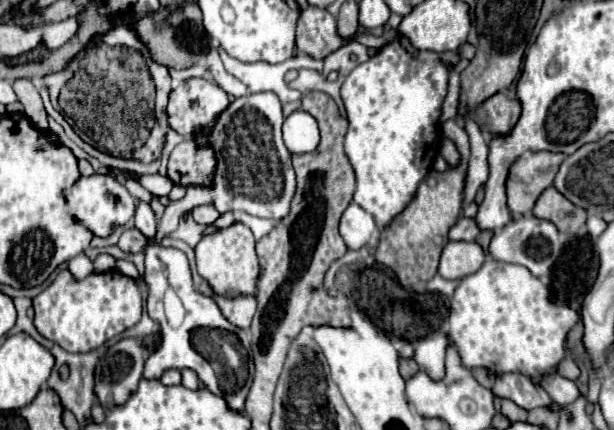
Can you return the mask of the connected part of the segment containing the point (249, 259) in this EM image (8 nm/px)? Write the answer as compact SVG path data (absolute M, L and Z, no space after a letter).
M236 221L226 229L204 235L196 245L196 265L198 273L214 287L216 293L226 295L254 295L256 293L256 275L260 273L260 263L254 251L254 237L244 223Z

